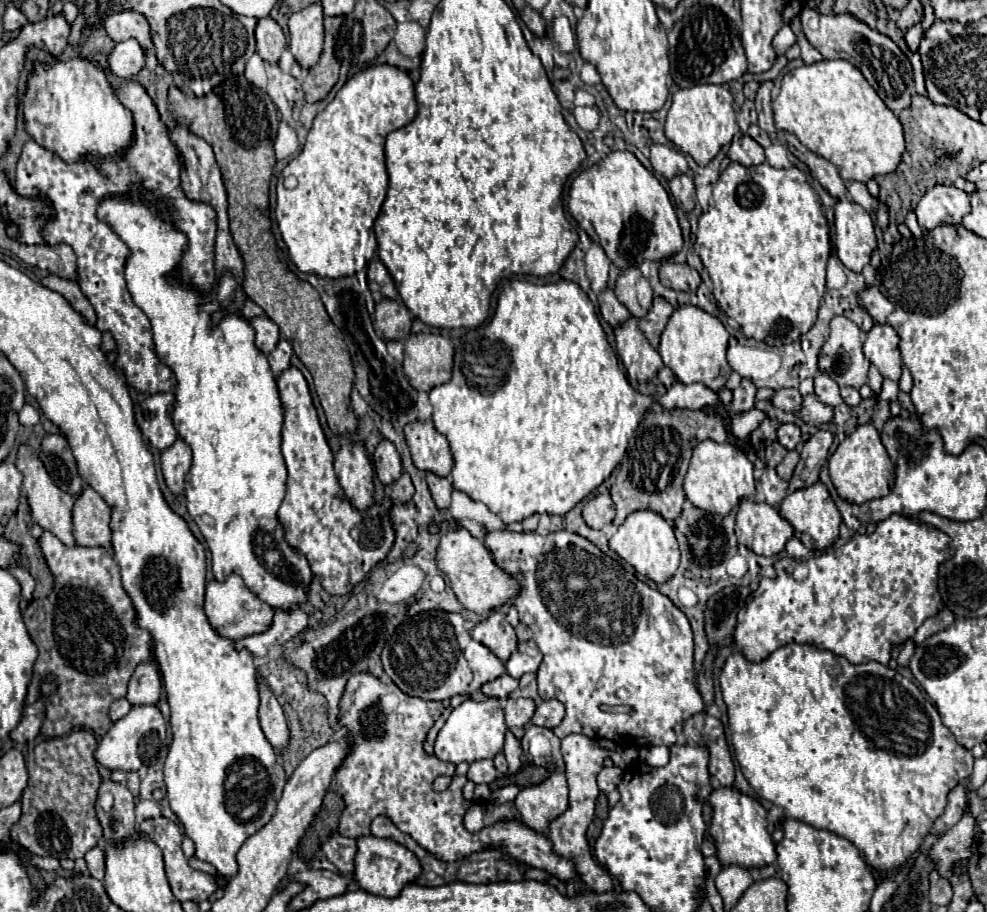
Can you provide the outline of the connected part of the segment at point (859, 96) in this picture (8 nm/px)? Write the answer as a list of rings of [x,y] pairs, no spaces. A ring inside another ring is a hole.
[[[822,60],[788,72],[772,108],[776,128],[796,134],[808,150],[832,162],[844,182],[868,182],[878,174],[894,172],[900,164],[904,152],[902,124],[848,60]]]

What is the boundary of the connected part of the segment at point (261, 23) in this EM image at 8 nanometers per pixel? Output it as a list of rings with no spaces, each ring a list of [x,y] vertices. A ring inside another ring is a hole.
[[[270,16],[260,18],[256,24],[256,52],[264,60],[276,64],[284,48],[286,48],[286,36],[282,28],[276,24],[276,20],[272,20]]]

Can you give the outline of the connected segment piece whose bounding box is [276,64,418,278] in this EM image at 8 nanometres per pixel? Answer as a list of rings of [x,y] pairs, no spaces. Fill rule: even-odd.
[[[374,64],[356,72],[334,96],[334,100],[320,112],[308,132],[302,152],[284,168],[278,180],[278,204],[276,222],[282,240],[288,248],[290,260],[298,270],[324,278],[352,276],[366,267],[366,262],[376,254],[374,220],[380,212],[388,190],[388,174],[384,166],[384,140],[390,132],[410,124],[416,118],[418,106],[414,98],[414,82],[406,70],[390,64]],[[284,176],[296,176],[298,186],[286,190],[282,186]]]

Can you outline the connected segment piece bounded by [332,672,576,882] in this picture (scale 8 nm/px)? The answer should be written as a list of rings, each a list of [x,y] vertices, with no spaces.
[[[368,672],[352,674],[346,684],[346,694],[340,702],[340,722],[348,726],[354,744],[350,756],[338,768],[332,782],[344,798],[344,812],[340,818],[338,832],[342,836],[358,838],[370,834],[370,822],[378,814],[386,814],[398,830],[410,834],[422,848],[432,852],[438,860],[454,862],[472,852],[482,852],[484,848],[508,848],[510,856],[516,860],[542,868],[560,880],[568,882],[576,878],[576,870],[570,860],[564,860],[552,852],[552,844],[544,834],[528,828],[520,820],[500,820],[500,824],[490,826],[490,834],[472,834],[464,828],[462,818],[472,806],[464,800],[462,786],[466,776],[452,780],[450,788],[444,792],[434,792],[432,782],[440,774],[454,774],[454,764],[440,762],[436,756],[428,756],[422,742],[428,730],[434,726],[436,718],[442,714],[444,706],[440,702],[430,702],[422,698],[412,698],[400,692],[396,686],[374,678]]]

